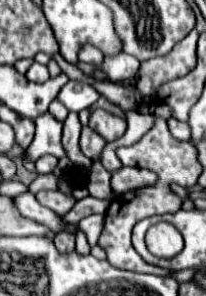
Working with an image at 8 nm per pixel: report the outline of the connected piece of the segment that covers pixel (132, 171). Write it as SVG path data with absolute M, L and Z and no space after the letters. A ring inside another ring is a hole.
M122 167L120 171L112 173L112 191L116 195L122 195L132 189L148 187L156 183L156 173L148 169L138 169L138 167Z

